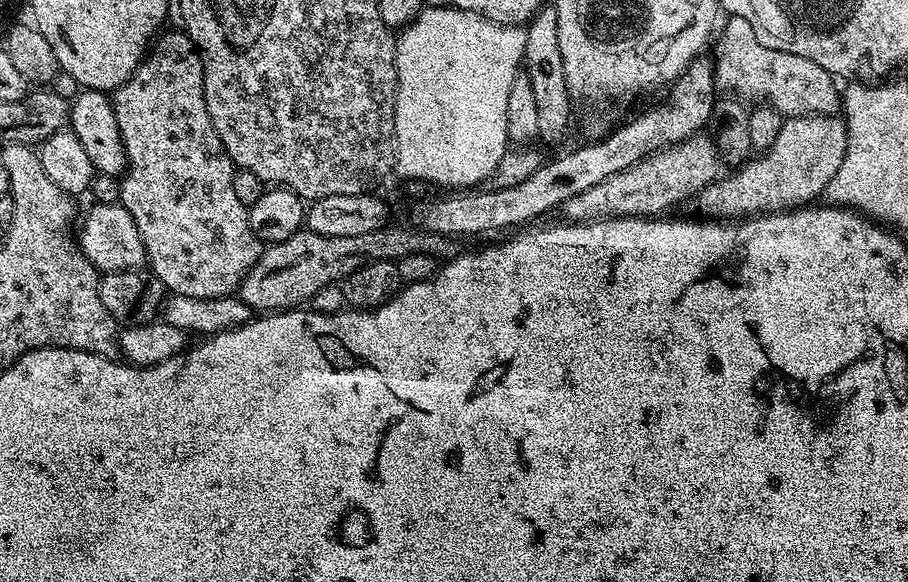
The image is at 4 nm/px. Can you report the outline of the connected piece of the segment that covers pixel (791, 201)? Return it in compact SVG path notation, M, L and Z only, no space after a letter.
M839 115L789 116L772 147L733 171L729 180L718 178L695 196L697 213L704 218L747 218L811 205L827 193L830 178L846 158L847 145L848 126Z

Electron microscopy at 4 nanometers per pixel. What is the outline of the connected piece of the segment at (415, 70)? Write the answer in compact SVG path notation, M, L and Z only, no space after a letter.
M425 6L420 13L396 36L396 167L397 173L404 175L405 181L422 180L429 185L441 184L444 190L460 190L465 186L480 186L487 181L489 174L502 162L505 152L510 147L506 130L506 102L510 99L510 86L514 86L514 78L521 75L526 50L527 27L518 24L499 24L480 16L477 12L467 12L461 8L445 6L431 8Z

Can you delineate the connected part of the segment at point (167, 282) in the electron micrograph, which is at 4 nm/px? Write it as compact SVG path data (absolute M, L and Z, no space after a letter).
M183 30L166 32L155 37L154 43L149 47L144 59L140 61L140 65L134 70L132 77L122 87L115 89L110 96L112 109L118 118L118 130L122 130L122 142L126 146L128 155L128 166L124 169L120 180L120 203L124 205L130 218L134 218L134 226L138 226L138 232L142 234L142 244L148 255L147 267L163 282L165 289L171 295L206 300L222 298L233 295L239 289L240 283L244 281L246 273L256 265L262 251L262 241L256 237L254 230L250 230L248 209L242 206L242 202L238 202L234 194L234 178L232 177L234 165L232 159L226 154L222 146L222 138L218 138L218 130L214 130L214 122L210 122L210 114L206 110L202 58L196 52L194 42L188 37L187 32Z

